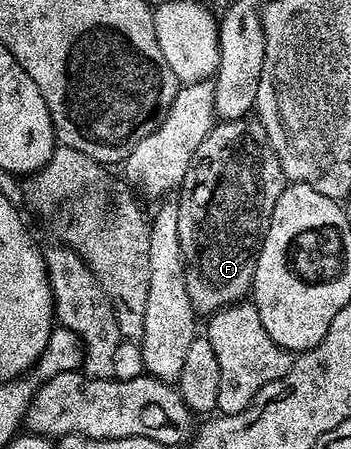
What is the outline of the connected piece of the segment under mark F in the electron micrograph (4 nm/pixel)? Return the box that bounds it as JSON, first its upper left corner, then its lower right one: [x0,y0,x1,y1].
[176,115,287,315]

